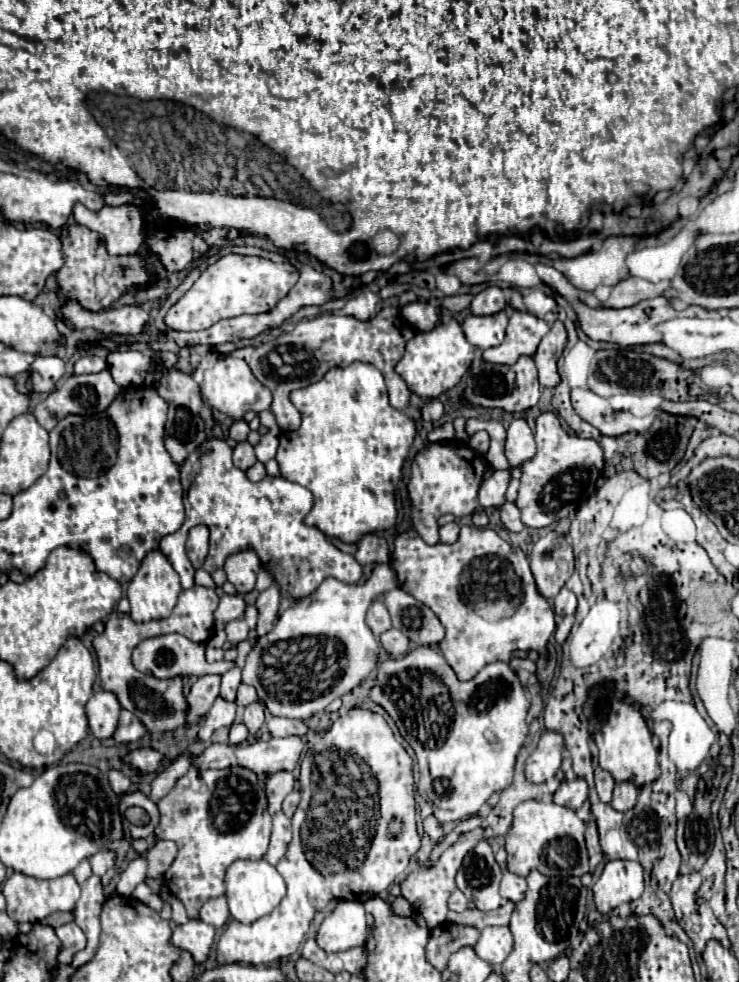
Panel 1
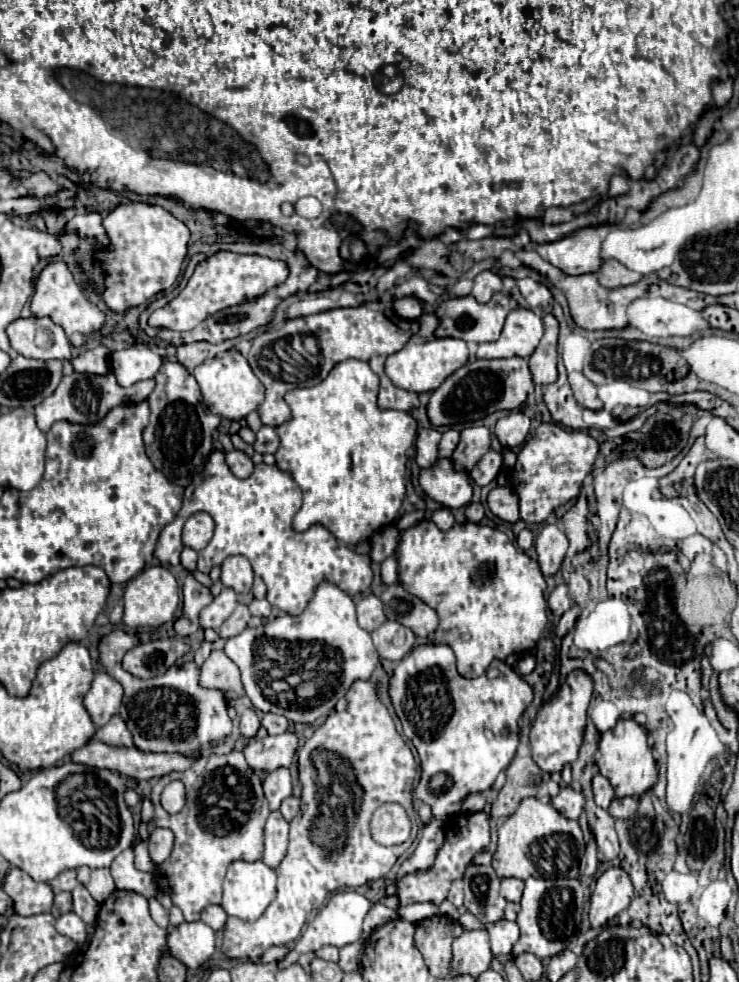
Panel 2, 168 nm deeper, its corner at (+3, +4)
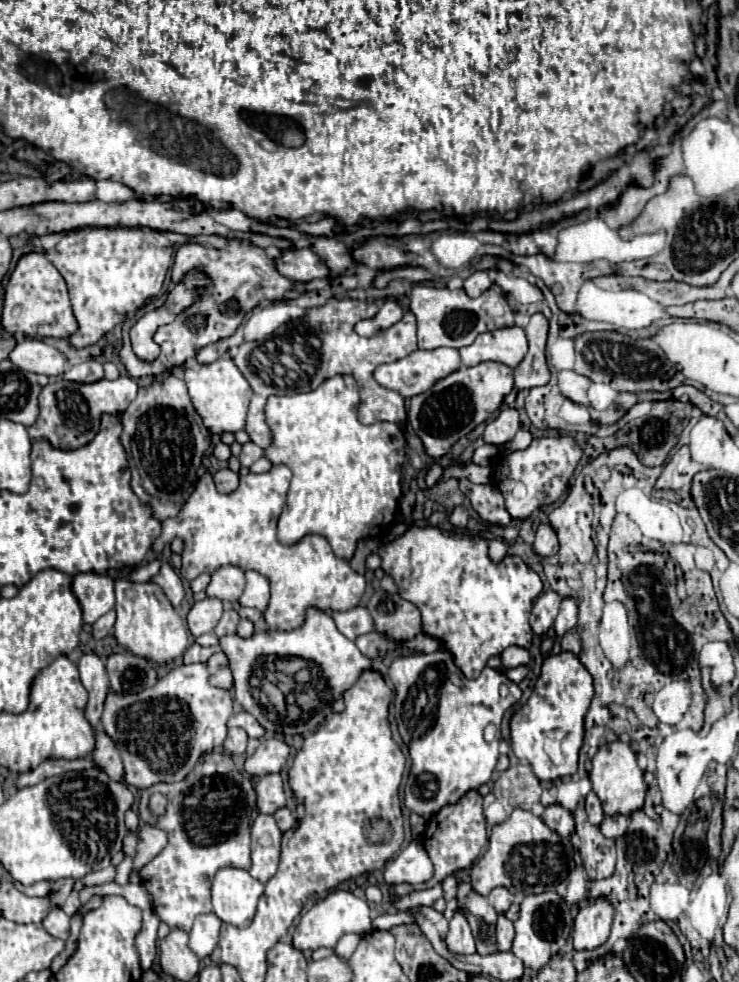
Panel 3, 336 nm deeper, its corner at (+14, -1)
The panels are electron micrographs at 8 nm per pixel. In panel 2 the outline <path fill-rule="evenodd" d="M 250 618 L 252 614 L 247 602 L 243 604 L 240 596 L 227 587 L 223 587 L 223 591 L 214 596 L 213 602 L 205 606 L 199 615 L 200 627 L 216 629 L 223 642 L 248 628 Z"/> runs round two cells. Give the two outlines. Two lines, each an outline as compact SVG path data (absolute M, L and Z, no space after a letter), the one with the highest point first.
M223 587L223 591L214 596L213 602L201 610L200 627L220 629L221 624L235 611L239 601L240 596L232 588Z
M239 601L235 611L232 612L231 616L221 624L220 629L218 629L218 635L220 640L225 642L227 639L240 634L248 628L248 622L252 618L252 614L249 613L247 602Z

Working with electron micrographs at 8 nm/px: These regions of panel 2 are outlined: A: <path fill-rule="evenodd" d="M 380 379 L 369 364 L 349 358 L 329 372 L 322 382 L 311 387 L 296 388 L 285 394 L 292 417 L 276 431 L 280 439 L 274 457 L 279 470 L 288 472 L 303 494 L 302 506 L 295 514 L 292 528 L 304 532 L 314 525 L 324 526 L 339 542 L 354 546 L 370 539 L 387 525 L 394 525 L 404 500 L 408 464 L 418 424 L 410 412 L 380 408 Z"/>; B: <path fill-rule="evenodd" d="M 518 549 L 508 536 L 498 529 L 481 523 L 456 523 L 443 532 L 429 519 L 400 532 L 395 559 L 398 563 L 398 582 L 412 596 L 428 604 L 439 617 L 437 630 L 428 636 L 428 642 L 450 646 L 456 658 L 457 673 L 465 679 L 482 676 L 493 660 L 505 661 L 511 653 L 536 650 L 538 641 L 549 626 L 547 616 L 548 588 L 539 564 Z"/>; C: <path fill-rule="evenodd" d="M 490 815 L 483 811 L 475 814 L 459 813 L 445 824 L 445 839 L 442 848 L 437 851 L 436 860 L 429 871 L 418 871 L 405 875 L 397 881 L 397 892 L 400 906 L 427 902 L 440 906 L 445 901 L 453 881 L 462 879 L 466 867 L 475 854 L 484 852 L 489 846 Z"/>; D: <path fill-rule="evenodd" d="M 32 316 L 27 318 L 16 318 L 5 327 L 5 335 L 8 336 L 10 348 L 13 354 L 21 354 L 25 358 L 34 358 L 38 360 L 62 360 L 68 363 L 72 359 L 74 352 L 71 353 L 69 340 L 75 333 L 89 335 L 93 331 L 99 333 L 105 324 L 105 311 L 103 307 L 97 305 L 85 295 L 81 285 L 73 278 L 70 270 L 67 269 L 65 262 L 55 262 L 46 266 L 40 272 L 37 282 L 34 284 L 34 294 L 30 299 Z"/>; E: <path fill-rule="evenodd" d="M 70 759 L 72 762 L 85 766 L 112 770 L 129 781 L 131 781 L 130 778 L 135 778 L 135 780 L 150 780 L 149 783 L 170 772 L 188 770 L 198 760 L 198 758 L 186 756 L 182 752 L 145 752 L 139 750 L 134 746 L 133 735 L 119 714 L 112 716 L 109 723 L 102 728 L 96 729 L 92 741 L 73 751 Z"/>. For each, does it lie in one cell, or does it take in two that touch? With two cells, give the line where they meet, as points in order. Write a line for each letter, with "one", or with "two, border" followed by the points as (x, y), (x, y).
A: one
B: one
C: one
D: two, border (33, 315), (48, 316), (70, 336)
E: two, border (93, 738), (113, 746), (133, 745)

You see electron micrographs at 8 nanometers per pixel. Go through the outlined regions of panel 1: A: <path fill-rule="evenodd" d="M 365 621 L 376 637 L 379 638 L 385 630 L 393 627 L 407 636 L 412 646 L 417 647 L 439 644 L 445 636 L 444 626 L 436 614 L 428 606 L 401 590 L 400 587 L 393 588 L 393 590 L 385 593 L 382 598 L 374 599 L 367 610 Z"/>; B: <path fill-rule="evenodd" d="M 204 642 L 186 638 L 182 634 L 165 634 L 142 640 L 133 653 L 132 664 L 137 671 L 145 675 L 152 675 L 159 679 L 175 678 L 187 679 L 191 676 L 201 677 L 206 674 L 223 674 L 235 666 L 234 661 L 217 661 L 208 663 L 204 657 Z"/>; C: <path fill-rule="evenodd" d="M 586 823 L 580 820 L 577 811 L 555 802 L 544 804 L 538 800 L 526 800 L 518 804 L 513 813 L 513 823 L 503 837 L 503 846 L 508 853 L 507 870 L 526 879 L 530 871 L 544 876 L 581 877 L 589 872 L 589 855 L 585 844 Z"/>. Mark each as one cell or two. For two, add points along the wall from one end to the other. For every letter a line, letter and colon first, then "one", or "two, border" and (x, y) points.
A: two, border (382, 598), (381, 600), (389, 613), (392, 626)
B: one
C: one

